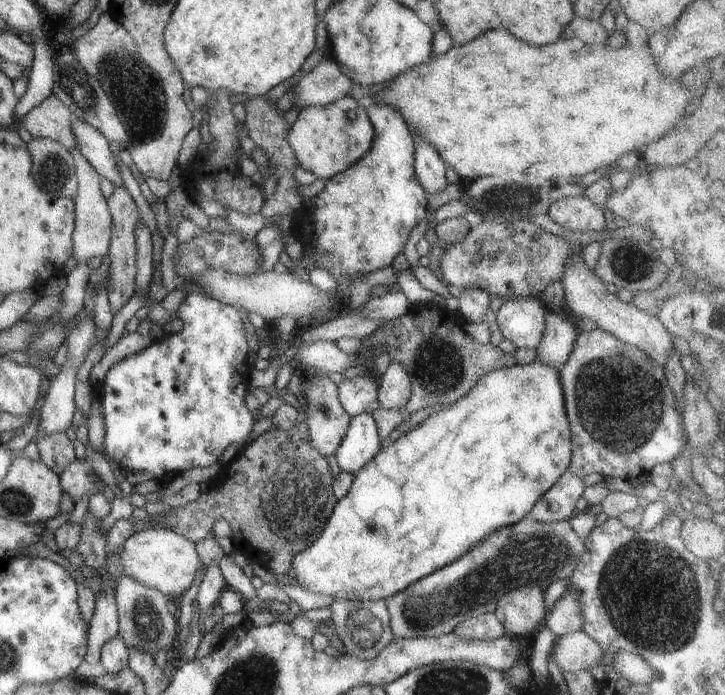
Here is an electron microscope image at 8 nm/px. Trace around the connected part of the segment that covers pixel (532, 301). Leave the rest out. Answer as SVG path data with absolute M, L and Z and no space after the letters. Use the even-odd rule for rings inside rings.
M536 297L505 299L496 312L504 340L518 348L535 348L540 344L550 311Z

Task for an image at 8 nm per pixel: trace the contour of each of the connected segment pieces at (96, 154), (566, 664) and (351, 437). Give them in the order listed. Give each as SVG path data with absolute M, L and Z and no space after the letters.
M77 117L72 122L76 146L81 154L92 164L96 173L115 187L124 186L122 174L108 140L90 124L81 122Z
M578 630L557 638L552 655L554 662L563 672L575 673L582 670L591 670L600 665L605 655L602 646L588 633Z
M363 413L351 422L338 450L336 459L341 471L356 474L382 450L376 422L372 414Z

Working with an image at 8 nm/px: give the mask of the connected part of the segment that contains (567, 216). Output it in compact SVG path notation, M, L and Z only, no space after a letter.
M562 197L548 207L548 216L564 228L580 232L607 230L606 216L601 205L594 204L587 197Z

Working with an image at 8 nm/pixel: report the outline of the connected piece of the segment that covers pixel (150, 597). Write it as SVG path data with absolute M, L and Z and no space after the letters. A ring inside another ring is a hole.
M125 575L117 580L113 594L119 615L117 636L120 636L129 650L135 649L148 653L153 658L160 650L171 651L172 645L178 637L176 633L178 617L170 614L170 610L168 610L168 602L171 597L158 590L147 588Z

